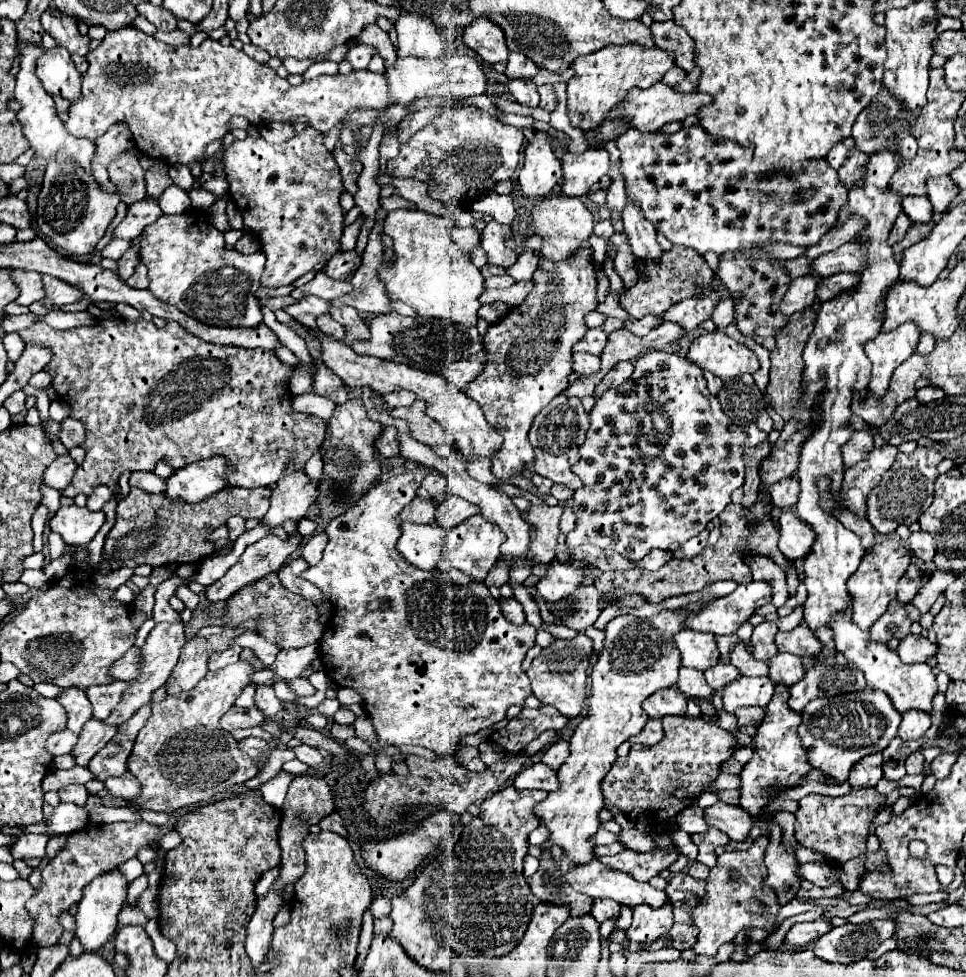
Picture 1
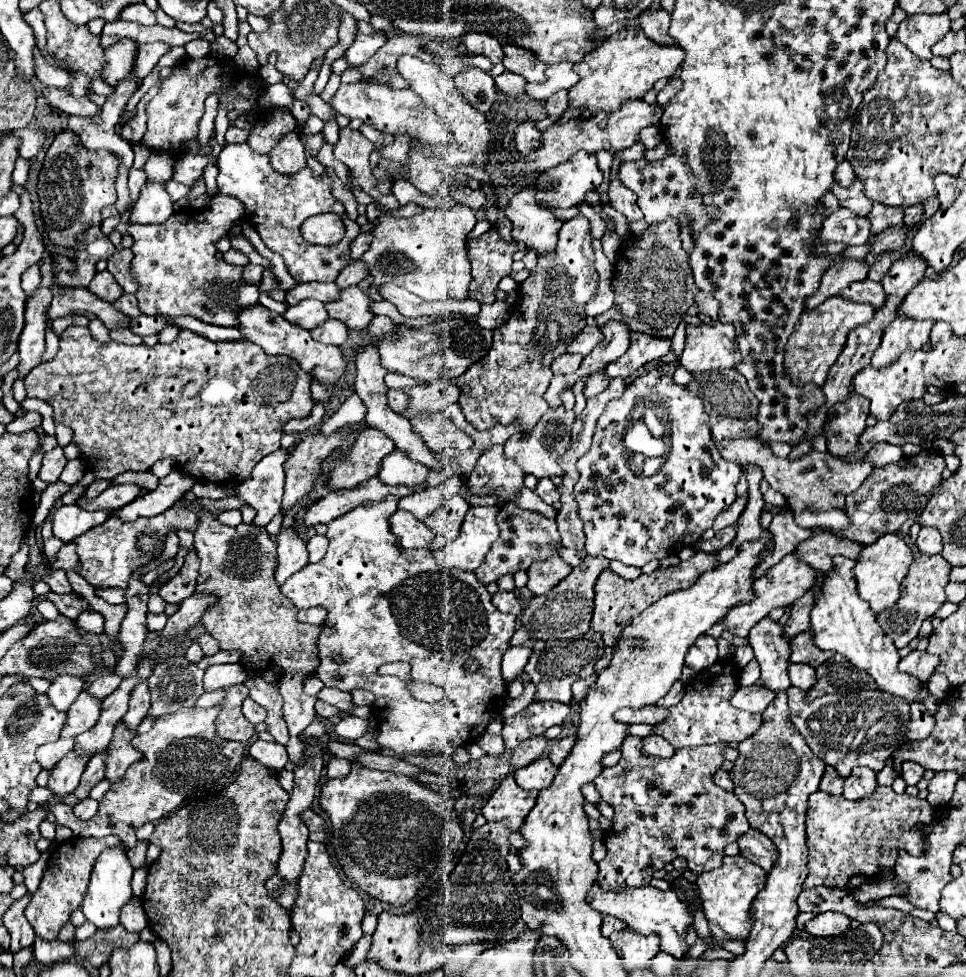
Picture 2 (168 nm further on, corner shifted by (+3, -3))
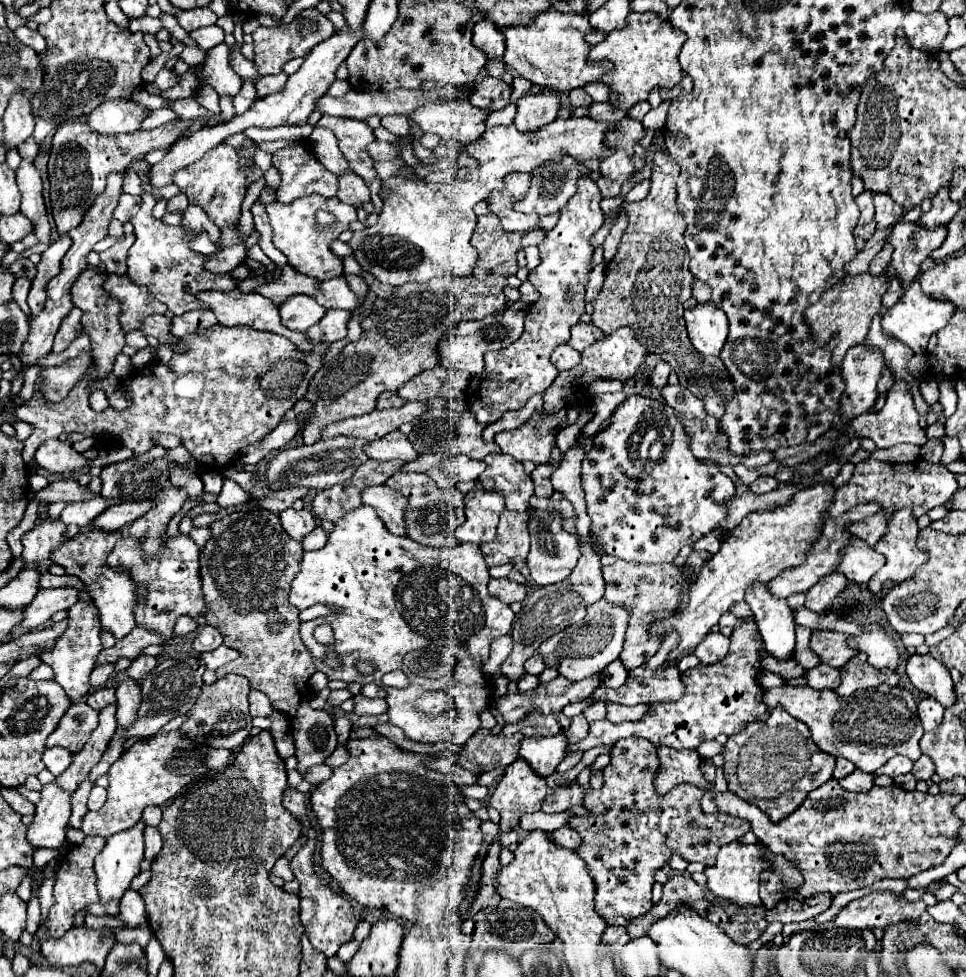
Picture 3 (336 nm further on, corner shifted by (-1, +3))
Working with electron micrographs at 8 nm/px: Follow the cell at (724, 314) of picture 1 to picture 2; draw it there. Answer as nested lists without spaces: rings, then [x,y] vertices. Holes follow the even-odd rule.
[[[699,293],[695,297],[695,303],[699,305],[699,319],[707,325],[717,321],[717,313],[719,313],[719,301],[715,301],[711,295],[707,293]]]

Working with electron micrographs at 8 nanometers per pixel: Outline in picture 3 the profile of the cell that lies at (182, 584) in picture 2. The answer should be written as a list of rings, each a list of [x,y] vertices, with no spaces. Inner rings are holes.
[[[193,527],[189,535],[191,535],[191,539],[193,539],[199,547],[203,547],[203,545],[211,539],[211,529],[209,529],[209,527]]]

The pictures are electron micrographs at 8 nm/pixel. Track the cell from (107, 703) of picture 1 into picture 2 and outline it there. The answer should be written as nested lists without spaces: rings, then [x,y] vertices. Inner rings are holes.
[[[83,689],[67,711],[67,723],[61,731],[61,737],[77,737],[79,733],[91,729],[101,715],[101,703],[101,699],[93,697],[89,691]]]

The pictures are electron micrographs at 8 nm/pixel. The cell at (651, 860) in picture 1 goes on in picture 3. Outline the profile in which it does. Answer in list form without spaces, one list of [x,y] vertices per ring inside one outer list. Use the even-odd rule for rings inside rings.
[[[621,739],[613,747],[611,763],[603,769],[603,787],[599,791],[587,793],[583,799],[583,807],[589,811],[589,815],[573,815],[567,821],[567,827],[575,829],[581,835],[581,845],[575,849],[575,853],[587,863],[589,875],[595,881],[595,913],[605,919],[607,925],[623,925],[627,923],[627,919],[639,917],[653,907],[653,875],[657,869],[669,863],[671,853],[681,853],[681,857],[689,863],[697,861],[705,867],[713,867],[719,847],[723,843],[739,839],[749,831],[747,823],[733,815],[719,815],[719,811],[713,815],[705,815],[699,807],[699,799],[703,797],[703,793],[697,791],[697,787],[679,785],[673,787],[673,791],[667,795],[655,795],[653,777],[657,769],[659,757],[653,743],[647,743],[645,739]]]

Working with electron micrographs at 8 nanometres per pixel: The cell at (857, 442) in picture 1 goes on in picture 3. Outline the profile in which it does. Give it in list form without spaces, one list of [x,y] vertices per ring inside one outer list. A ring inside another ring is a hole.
[[[867,341],[853,345],[843,363],[843,379],[847,383],[841,399],[841,415],[867,413],[877,399],[877,381],[883,369],[883,353],[877,347],[869,347]]]

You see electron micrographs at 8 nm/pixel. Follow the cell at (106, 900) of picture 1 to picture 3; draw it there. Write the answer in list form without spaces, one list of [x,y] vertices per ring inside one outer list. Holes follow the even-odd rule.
[[[141,819],[131,829],[107,837],[105,847],[95,857],[97,889],[99,889],[99,895],[101,895],[101,903],[107,903],[111,899],[121,899],[123,893],[129,889],[131,879],[139,873],[139,863],[143,859],[143,829],[145,829],[145,821]]]

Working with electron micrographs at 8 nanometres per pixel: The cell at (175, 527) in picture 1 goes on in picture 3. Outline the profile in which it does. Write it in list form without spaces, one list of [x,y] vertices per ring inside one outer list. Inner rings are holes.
[[[85,529],[77,533],[73,539],[63,543],[61,547],[53,549],[49,559],[55,565],[61,565],[67,575],[75,575],[85,583],[85,591],[95,599],[95,605],[101,613],[101,625],[105,631],[113,633],[115,639],[123,639],[131,629],[135,627],[133,619],[133,607],[135,607],[135,585],[131,577],[125,571],[111,571],[105,567],[105,559],[111,553],[111,547],[117,543],[121,537],[121,531],[95,531],[95,529]]]

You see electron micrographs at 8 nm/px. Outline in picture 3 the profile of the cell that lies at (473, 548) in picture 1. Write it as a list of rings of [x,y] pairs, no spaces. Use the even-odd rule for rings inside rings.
[[[477,483],[465,495],[465,523],[457,527],[459,543],[485,543],[495,539],[495,527],[501,511],[505,509],[505,497],[495,491],[485,491]]]

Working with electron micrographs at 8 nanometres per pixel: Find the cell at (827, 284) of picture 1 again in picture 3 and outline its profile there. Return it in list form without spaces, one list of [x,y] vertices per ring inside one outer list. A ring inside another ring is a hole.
[[[891,279],[891,283],[889,283],[889,289],[885,291],[885,295],[883,295],[883,307],[891,307],[891,305],[895,305],[899,299],[903,297],[903,287],[901,287],[901,281],[897,281],[897,279]]]

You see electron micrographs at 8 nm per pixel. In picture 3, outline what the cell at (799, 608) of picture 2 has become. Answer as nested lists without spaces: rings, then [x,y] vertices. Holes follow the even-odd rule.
[[[833,571],[831,575],[823,577],[815,587],[811,587],[811,591],[807,591],[807,601],[805,607],[815,611],[815,613],[823,613],[825,607],[831,605],[831,601],[847,587],[847,577]]]

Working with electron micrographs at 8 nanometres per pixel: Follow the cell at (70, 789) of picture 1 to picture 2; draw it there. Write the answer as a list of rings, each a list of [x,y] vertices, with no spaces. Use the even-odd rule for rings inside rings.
[[[219,705],[209,709],[187,707],[177,709],[175,713],[167,713],[159,717],[149,733],[135,735],[131,745],[143,755],[135,761],[125,779],[111,785],[105,797],[99,801],[99,811],[88,821],[75,821],[71,815],[71,807],[65,803],[57,803],[53,807],[56,825],[69,827],[75,837],[106,837],[117,835],[125,847],[133,849],[135,829],[143,823],[157,823],[169,813],[177,811],[195,791],[217,787],[223,789],[235,781],[239,775],[241,761],[245,757],[245,745],[239,741],[225,741],[217,737],[215,719],[221,713]]]

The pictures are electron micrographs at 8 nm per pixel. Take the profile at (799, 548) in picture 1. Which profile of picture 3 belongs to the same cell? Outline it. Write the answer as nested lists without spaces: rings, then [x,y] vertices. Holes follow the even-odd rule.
[[[853,537],[851,543],[843,549],[841,563],[837,567],[853,583],[869,583],[869,579],[885,565],[885,557],[873,547],[863,543],[863,539]]]

